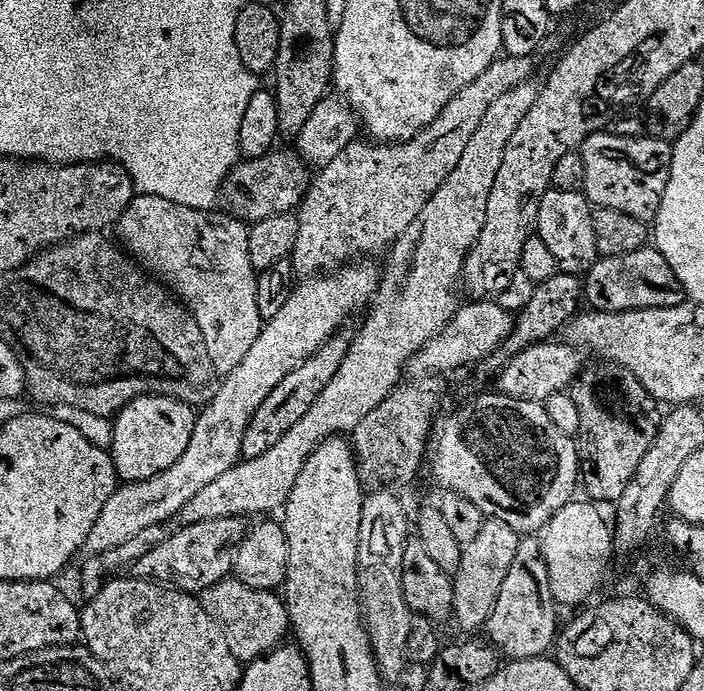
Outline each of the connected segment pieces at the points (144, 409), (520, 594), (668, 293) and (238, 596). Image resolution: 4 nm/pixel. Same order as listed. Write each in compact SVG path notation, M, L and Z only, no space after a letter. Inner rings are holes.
M139 396L132 400L115 417L116 425L112 428L110 455L116 464L117 477L124 482L150 480L169 470L190 446L197 417L197 413L179 398Z
M536 538L521 539L519 546L518 554L510 566L510 574L506 574L506 582L502 582L500 596L486 625L487 639L512 662L543 657L547 653L544 651L551 644L553 647L558 636L558 608L545 596L551 593L552 587L548 581L548 565L540 558L540 541ZM540 592L544 592L545 600Z
M645 246L629 256L606 256L597 260L586 274L586 300L597 312L637 312L639 308L673 308L685 303L686 297L674 270L670 270L670 262L655 247Z
M239 582L215 584L210 589L212 596L211 611L224 630L224 636L230 642L234 658L241 662L259 660L261 656L276 651L290 636L288 605L275 591L263 592Z

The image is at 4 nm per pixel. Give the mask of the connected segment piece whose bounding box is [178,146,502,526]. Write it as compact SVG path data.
M466 146L460 169L456 175L436 191L426 202L415 229L416 245L412 248L412 269L404 288L400 285L400 268L392 264L383 273L380 291L367 313L364 329L354 336L342 370L334 374L334 382L322 390L318 402L310 406L306 418L294 426L266 454L253 460L241 459L216 482L187 502L178 517L181 525L210 522L218 518L264 518L267 512L279 513L287 504L298 474L306 462L325 440L352 434L364 421L366 414L374 414L386 398L401 387L400 375L405 375L412 356L422 350L441 330L456 317L456 283L461 283L466 272L464 263L468 251L475 249L476 239L486 226L486 206L494 190L494 182L502 160L496 160L496 148L492 156L480 156Z

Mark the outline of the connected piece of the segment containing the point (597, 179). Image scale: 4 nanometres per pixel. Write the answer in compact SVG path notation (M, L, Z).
M601 130L584 141L582 191L588 197L589 204L596 208L618 210L645 222L655 221L672 169L672 144L663 138L647 139L611 136L608 130Z

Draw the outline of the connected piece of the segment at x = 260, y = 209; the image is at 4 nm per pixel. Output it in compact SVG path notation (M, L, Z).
M277 151L275 154L245 159L232 169L222 189L222 200L240 222L257 222L274 218L276 215L295 213L310 187L309 167L299 155L287 156Z

